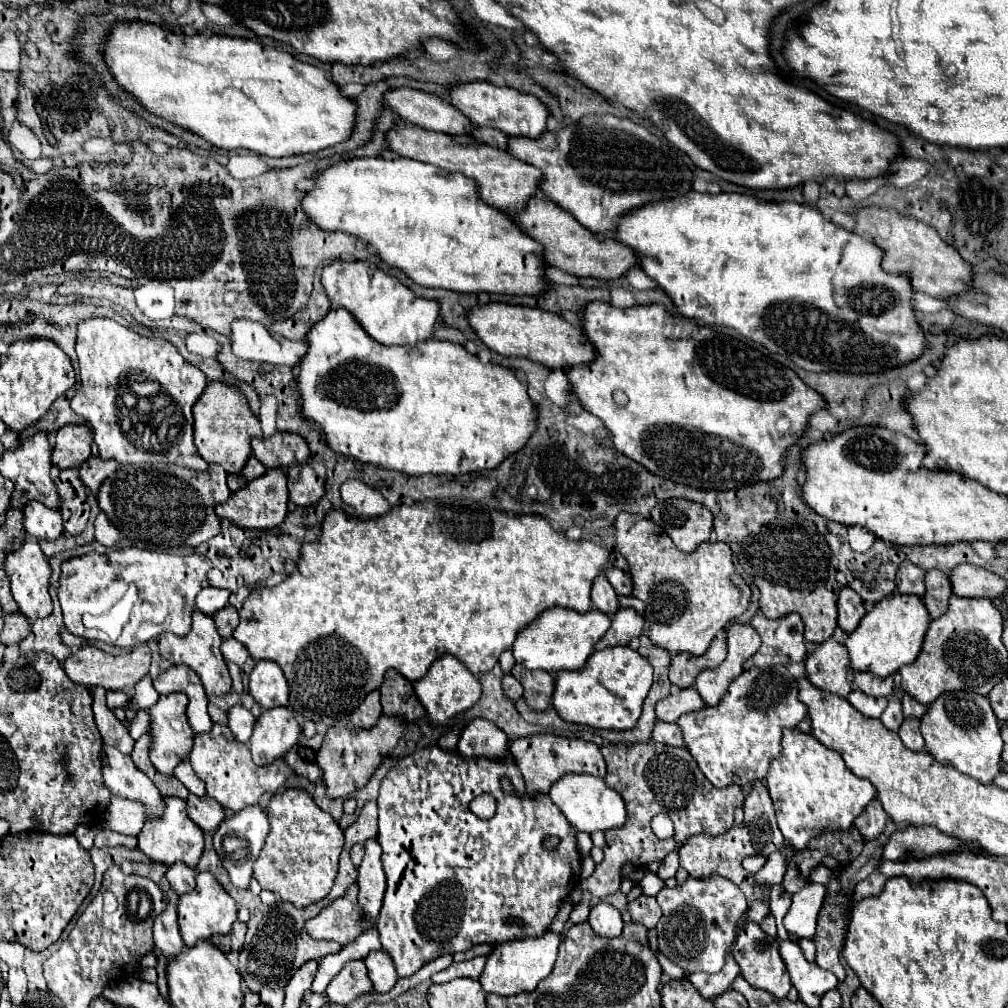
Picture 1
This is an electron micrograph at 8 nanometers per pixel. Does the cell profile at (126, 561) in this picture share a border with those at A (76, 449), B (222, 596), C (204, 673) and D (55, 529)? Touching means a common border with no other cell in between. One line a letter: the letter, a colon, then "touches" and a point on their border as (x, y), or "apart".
A: apart
B: touches (195, 598)
C: touches (176, 634)
D: apart

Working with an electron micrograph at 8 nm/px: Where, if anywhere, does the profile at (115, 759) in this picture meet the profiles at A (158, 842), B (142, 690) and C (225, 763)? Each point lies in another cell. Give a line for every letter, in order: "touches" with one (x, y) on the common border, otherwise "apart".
A: touches (162, 809)
B: apart
C: apart

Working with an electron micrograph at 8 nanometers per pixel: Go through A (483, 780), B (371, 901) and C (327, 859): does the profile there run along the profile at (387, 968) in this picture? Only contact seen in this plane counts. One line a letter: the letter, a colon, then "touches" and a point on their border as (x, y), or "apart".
A: touches (392, 963)
B: apart
C: apart

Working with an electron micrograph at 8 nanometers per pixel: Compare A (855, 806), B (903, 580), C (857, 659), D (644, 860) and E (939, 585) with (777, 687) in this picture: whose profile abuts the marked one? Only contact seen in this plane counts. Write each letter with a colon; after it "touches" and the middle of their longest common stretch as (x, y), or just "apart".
A: touches (781, 749)
B: apart
C: apart
D: touches (705, 775)
E: apart

